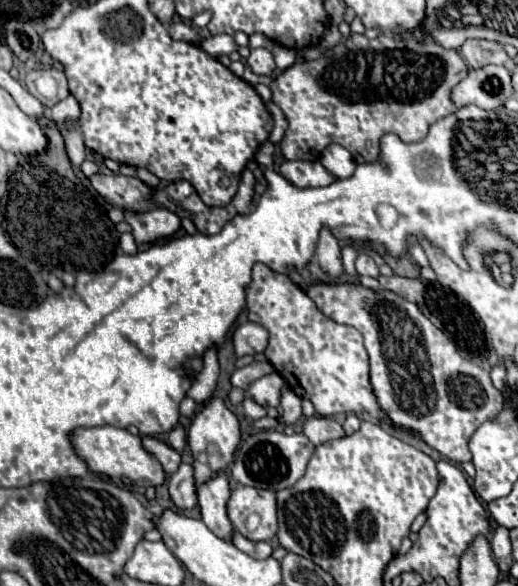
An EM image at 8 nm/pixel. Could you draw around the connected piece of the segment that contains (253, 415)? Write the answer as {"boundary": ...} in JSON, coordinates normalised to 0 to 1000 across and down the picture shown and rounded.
{"boundary":[[[469,681],[469,708],[473,708],[477,715],[485,715],[485,718],[504,715],[504,712],[512,712],[512,695],[496,691],[496,688],[485,684],[485,681]]]}

